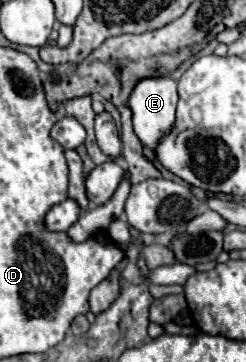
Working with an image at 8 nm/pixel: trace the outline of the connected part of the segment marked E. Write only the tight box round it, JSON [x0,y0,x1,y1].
[129,76,177,148]

